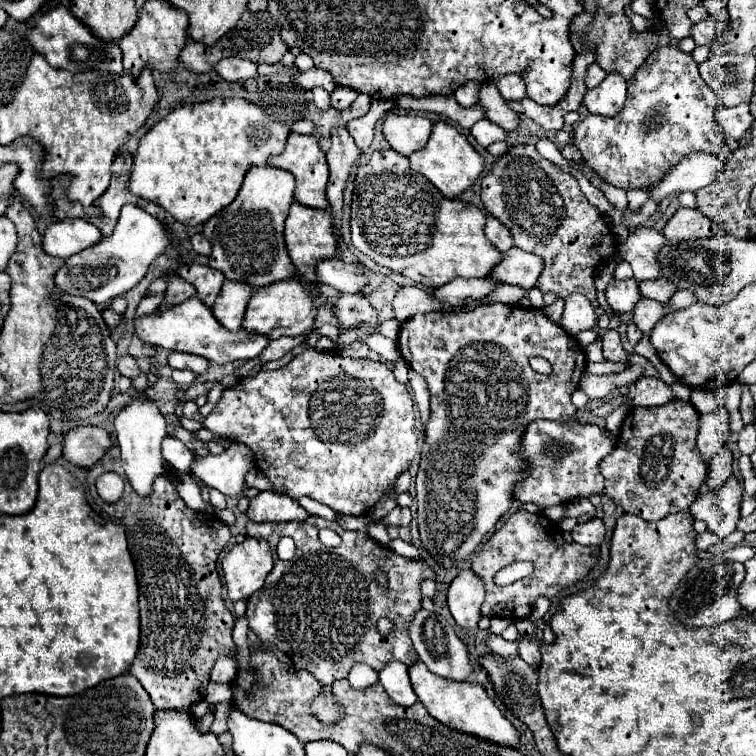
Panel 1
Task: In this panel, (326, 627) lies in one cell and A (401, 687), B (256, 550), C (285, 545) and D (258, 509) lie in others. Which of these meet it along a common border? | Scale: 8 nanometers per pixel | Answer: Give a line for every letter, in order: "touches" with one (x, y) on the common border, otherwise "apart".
A: touches (394, 660)
B: touches (273, 560)
C: touches (294, 545)
D: touches (279, 521)

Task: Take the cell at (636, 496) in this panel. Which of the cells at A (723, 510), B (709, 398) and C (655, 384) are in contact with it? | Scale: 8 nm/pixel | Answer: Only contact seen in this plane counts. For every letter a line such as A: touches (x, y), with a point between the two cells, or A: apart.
A: touches (697, 497)
B: touches (694, 407)
C: touches (653, 406)

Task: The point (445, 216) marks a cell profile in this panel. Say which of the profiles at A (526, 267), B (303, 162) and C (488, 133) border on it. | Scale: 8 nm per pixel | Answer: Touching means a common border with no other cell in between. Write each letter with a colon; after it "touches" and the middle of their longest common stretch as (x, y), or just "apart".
A: touches (495, 265)
B: apart
C: apart

